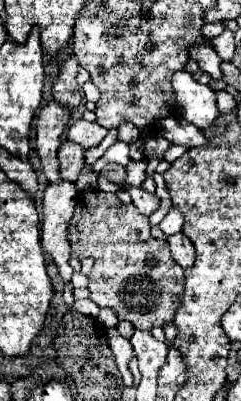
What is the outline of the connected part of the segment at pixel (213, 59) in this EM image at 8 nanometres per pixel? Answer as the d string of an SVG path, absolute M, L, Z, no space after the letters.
M197 46L197 48L193 48L193 58L199 62L199 68L203 72L207 72L213 80L223 80L223 72L221 72L223 60L219 58L219 54L213 48Z

